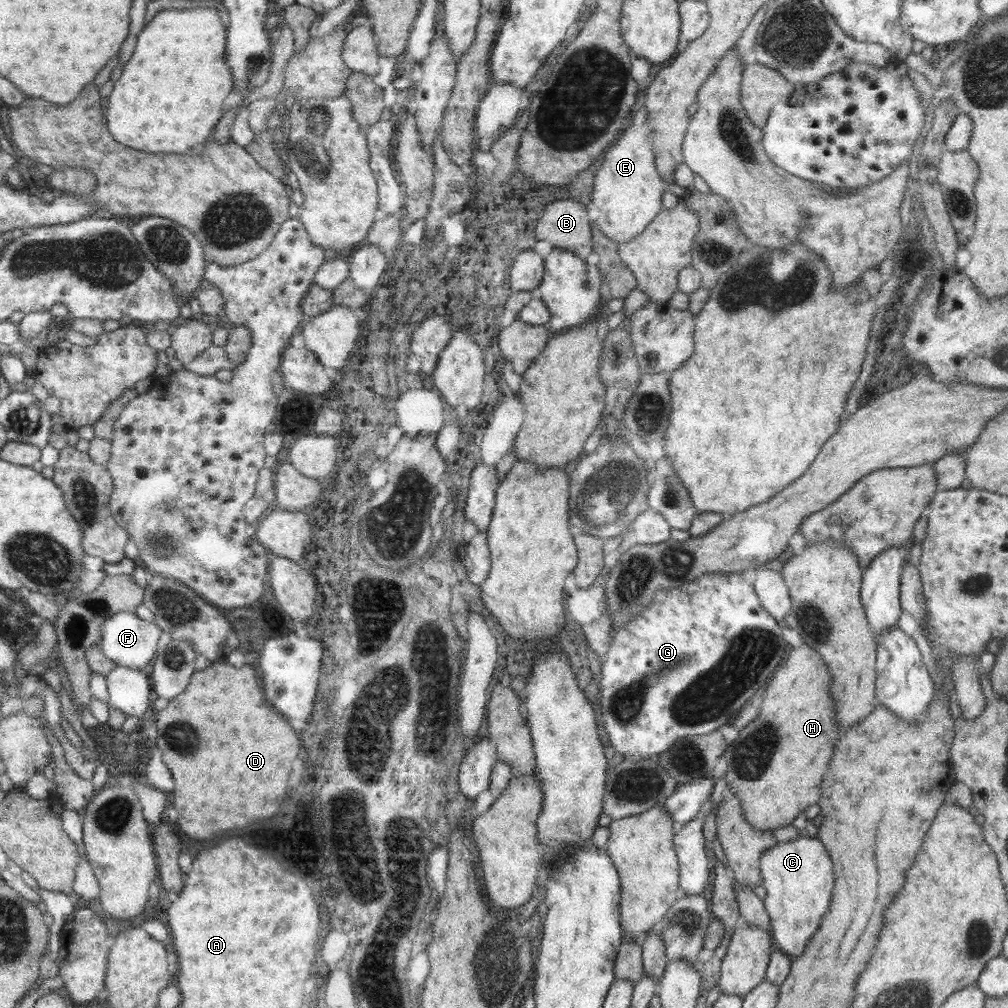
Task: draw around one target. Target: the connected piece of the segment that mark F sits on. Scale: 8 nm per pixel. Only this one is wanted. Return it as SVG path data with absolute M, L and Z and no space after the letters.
M117 612L101 624L99 647L102 649L103 655L113 660L117 666L145 670L157 653L156 644L162 633L163 630L160 630L153 621L140 619L136 612Z

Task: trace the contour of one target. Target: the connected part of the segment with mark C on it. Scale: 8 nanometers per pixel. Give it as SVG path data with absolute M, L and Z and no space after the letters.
M804 833L797 840L779 842L762 852L759 858L761 885L766 888L763 901L771 920L775 948L791 959L801 956L807 942L817 933L822 917L829 911L835 885L833 862L817 837Z

